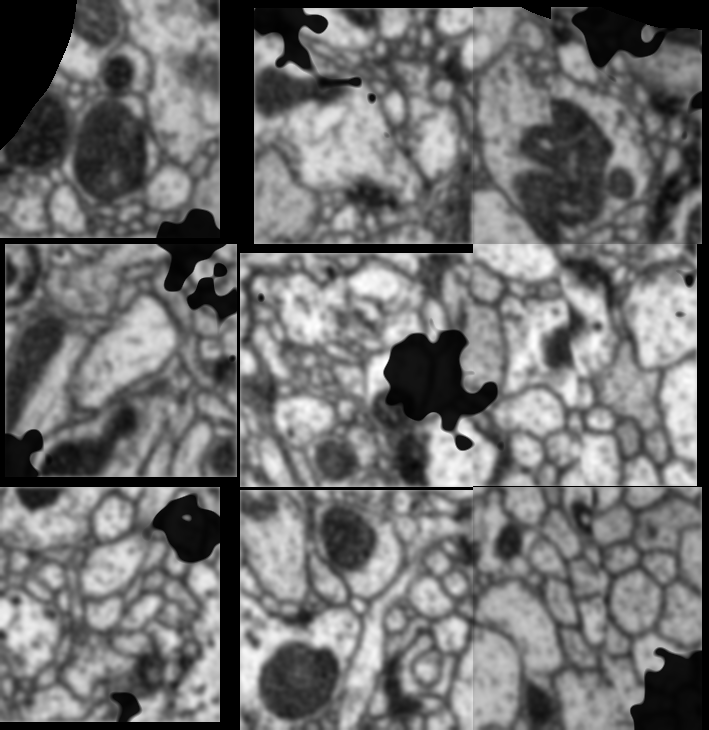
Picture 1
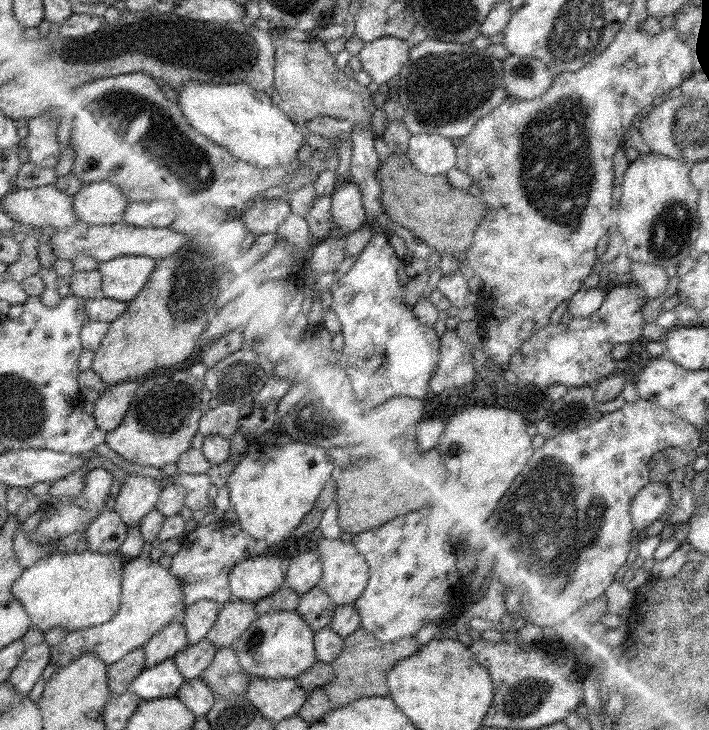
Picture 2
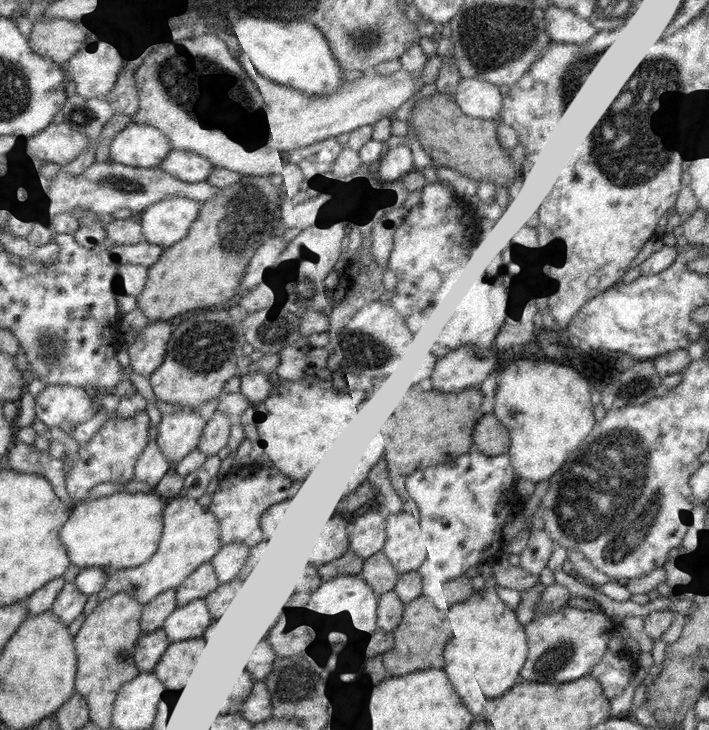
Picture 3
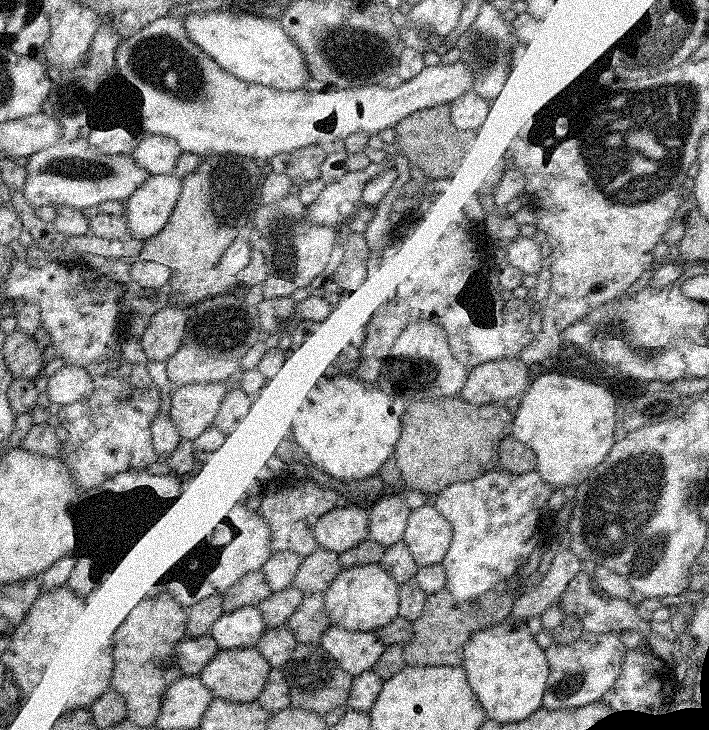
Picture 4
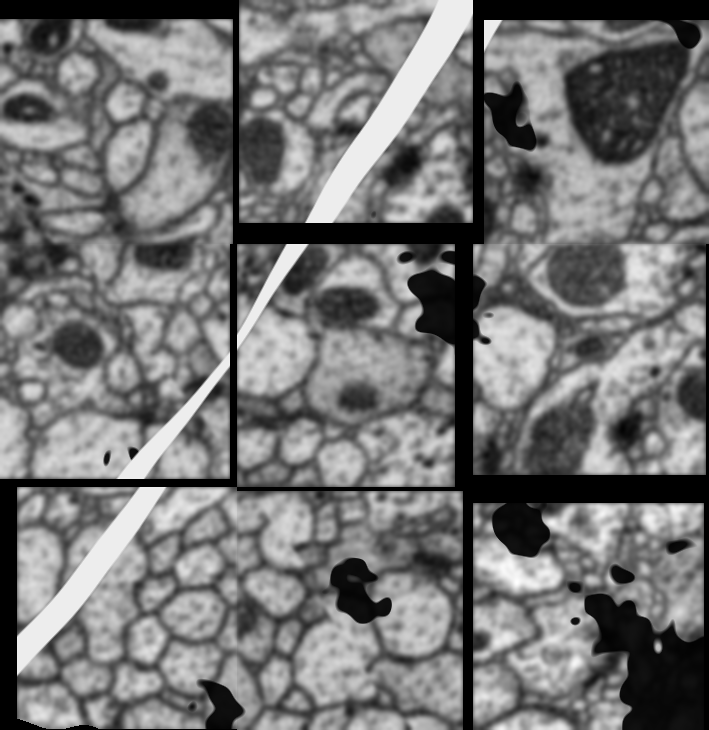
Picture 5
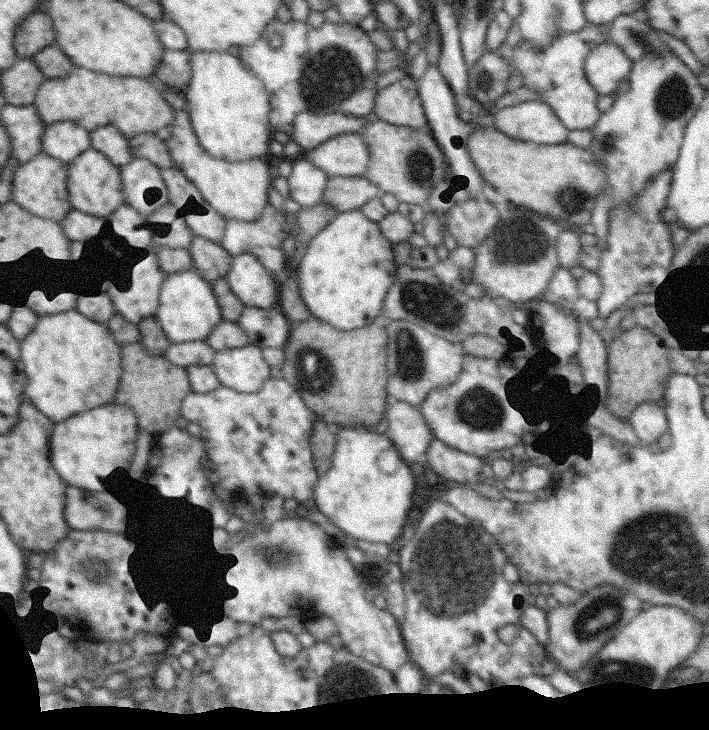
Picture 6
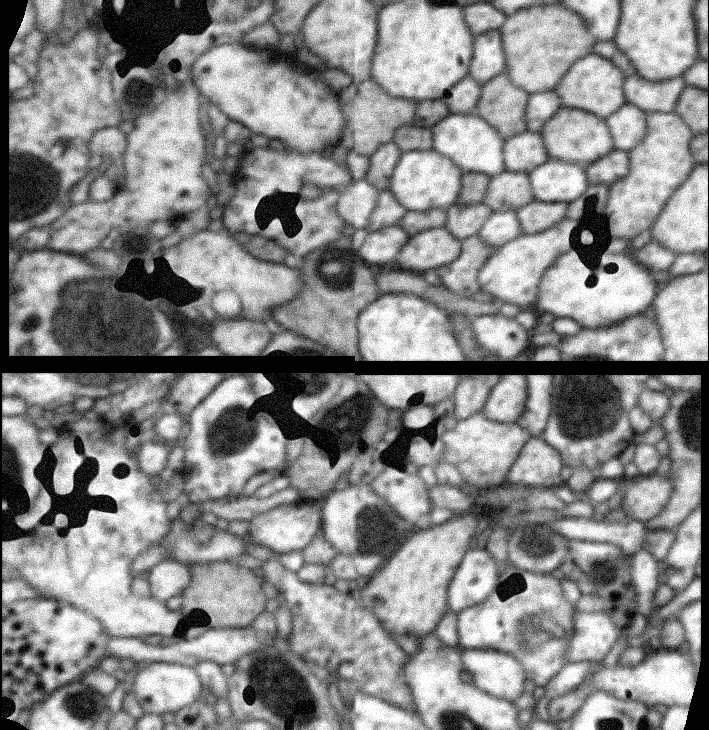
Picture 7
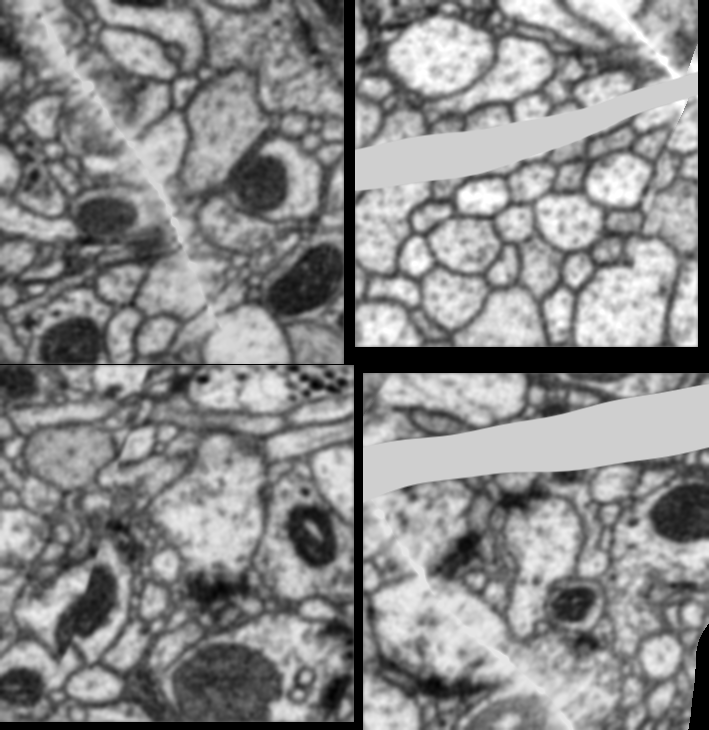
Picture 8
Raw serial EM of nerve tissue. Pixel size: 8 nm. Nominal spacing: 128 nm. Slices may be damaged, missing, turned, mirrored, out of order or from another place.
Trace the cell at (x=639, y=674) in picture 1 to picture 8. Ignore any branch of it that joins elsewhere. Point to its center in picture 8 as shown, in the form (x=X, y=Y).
(x=414, y=259)

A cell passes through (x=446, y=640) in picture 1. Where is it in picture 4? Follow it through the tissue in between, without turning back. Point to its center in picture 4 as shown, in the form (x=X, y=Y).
(x=165, y=440)

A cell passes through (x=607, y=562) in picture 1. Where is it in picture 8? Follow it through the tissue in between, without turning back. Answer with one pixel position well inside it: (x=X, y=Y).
(x=515, y=224)

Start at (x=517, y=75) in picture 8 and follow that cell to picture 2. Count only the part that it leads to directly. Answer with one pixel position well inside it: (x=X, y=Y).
(x=150, y=599)

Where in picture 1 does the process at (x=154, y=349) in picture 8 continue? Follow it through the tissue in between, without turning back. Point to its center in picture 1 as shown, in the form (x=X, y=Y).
(x=427, y=597)

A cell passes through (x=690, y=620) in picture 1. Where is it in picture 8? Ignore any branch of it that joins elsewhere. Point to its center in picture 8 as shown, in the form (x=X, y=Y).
(x=450, y=300)

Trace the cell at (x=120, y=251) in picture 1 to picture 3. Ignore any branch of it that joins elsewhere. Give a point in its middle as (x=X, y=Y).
(x=363, y=26)

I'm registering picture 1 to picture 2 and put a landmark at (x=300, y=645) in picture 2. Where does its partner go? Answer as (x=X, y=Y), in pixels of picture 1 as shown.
(x=588, y=442)

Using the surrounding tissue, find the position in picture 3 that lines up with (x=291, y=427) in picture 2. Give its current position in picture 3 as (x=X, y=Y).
(x=332, y=382)

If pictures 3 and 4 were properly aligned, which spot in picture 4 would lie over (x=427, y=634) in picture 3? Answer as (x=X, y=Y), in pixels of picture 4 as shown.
(x=447, y=630)

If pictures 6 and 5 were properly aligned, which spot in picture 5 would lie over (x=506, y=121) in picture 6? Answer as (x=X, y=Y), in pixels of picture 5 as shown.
(x=125, y=175)

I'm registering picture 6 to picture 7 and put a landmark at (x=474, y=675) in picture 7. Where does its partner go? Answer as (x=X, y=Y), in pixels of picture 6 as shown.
(x=624, y=87)

